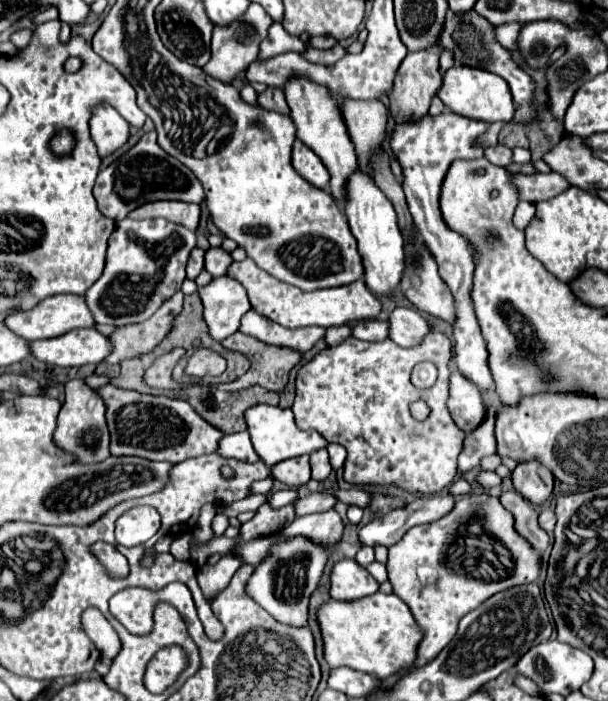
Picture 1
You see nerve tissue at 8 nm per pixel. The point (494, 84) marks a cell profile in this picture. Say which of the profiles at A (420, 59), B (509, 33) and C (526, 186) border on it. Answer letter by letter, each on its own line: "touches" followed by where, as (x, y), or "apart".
A: touches (441, 83)
B: apart
C: apart

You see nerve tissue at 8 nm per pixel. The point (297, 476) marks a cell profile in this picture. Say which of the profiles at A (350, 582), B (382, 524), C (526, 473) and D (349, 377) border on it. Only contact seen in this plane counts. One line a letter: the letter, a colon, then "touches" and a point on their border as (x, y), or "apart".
A: apart
B: apart
C: apart
D: apart

